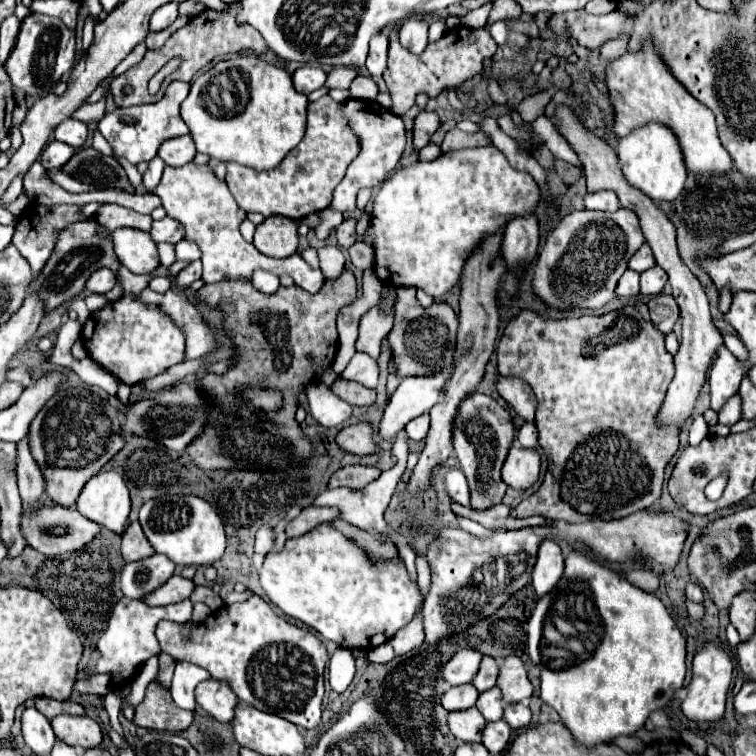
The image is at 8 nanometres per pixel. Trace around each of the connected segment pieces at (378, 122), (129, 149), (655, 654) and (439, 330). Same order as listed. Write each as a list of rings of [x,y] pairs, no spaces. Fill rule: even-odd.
[[[348,99],[342,103],[342,109],[344,109],[344,117],[348,117],[348,125],[352,125],[352,131],[356,133],[356,137],[360,137],[360,153],[346,169],[346,175],[336,187],[328,209],[352,213],[356,209],[358,189],[380,185],[390,175],[390,171],[396,167],[404,151],[404,145],[406,145],[406,131],[404,131],[404,123],[400,117],[396,117],[394,113],[390,113],[388,109],[380,107],[374,101]]]
[[[172,81],[164,93],[164,97],[158,103],[152,105],[138,105],[128,109],[114,109],[112,113],[106,113],[98,121],[98,131],[104,135],[104,139],[110,143],[116,157],[130,161],[132,165],[138,165],[142,161],[150,161],[156,157],[156,151],[162,141],[188,135],[188,127],[184,125],[180,117],[180,103],[188,97],[190,83]]]
[[[552,539],[542,541],[538,549],[538,559],[532,571],[532,585],[536,595],[542,597],[538,599],[536,609],[532,611],[532,617],[528,621],[528,655],[538,667],[542,667],[540,699],[556,709],[560,721],[566,725],[578,745],[594,749],[598,743],[614,741],[618,735],[634,735],[638,729],[644,727],[648,715],[656,709],[664,709],[674,697],[674,691],[684,685],[686,641],[672,615],[666,611],[664,603],[656,595],[632,587],[616,571],[600,565],[580,551],[572,551],[566,557],[564,569],[562,549]],[[548,621],[554,623],[560,635],[558,643],[546,643]],[[552,645],[558,645],[566,651],[566,659],[562,661],[562,665],[552,665]]]
[[[400,287],[394,305],[394,327],[390,331],[390,347],[396,353],[392,355],[392,359],[396,365],[396,375],[400,379],[444,373],[444,369],[452,365],[458,335],[458,315],[454,315],[454,309],[446,303],[422,307],[412,287]]]

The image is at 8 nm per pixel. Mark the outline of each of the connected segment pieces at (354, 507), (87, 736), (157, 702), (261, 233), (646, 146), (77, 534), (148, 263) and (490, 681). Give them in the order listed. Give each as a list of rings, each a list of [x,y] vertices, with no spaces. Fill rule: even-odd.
[[[404,431],[398,433],[396,443],[394,443],[394,447],[392,447],[392,453],[398,457],[396,467],[392,467],[390,471],[384,471],[374,483],[368,483],[368,485],[366,485],[364,489],[360,489],[360,491],[354,491],[354,489],[348,489],[348,487],[328,489],[328,491],[324,491],[322,495],[318,495],[312,505],[316,505],[316,507],[336,507],[336,509],[340,511],[340,519],[344,519],[344,521],[348,521],[348,523],[352,523],[352,525],[358,525],[360,529],[380,531],[380,533],[388,535],[388,537],[398,545],[400,557],[404,559],[404,543],[398,543],[398,537],[388,531],[388,525],[386,525],[386,521],[384,521],[384,511],[386,511],[386,507],[388,507],[388,503],[390,503],[390,499],[392,499],[392,495],[394,495],[394,489],[396,489],[396,485],[398,485],[402,473],[404,473],[404,459],[408,457],[406,433],[404,433]]]
[[[58,715],[52,719],[52,729],[60,741],[70,747],[96,747],[102,741],[102,729],[98,721],[88,715]]]
[[[158,681],[150,683],[148,689],[146,689],[146,699],[134,709],[134,723],[140,725],[140,727],[146,727],[146,729],[152,729],[152,731],[164,731],[164,733],[178,733],[178,731],[184,731],[192,721],[194,721],[194,711],[186,711],[186,709],[180,709],[174,701],[172,701],[172,695],[166,687],[162,687]]]
[[[274,215],[256,227],[254,247],[268,257],[290,257],[298,251],[298,221]]]
[[[648,123],[640,129],[634,129],[630,135],[622,137],[618,145],[618,161],[626,181],[632,183],[632,187],[640,189],[644,195],[648,195],[656,203],[674,201],[684,189],[684,181],[686,181],[682,151],[676,137],[672,135],[674,133],[668,127],[664,129],[664,125]]]
[[[60,505],[36,509],[30,517],[22,519],[22,531],[24,531],[26,543],[48,557],[80,551],[84,545],[88,545],[100,533],[100,529],[102,529],[102,525],[96,525],[94,521],[86,519],[76,509],[64,509]]]
[[[116,229],[112,231],[112,243],[118,261],[132,273],[152,273],[160,265],[156,243],[144,231]]]
[[[484,655],[480,661],[480,669],[472,681],[472,685],[482,693],[484,689],[490,689],[496,685],[496,675],[498,675],[498,663],[496,659]]]

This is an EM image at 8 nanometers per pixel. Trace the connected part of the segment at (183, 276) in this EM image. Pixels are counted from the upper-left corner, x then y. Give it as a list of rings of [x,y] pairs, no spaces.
[[[192,261],[188,267],[184,267],[184,269],[176,275],[174,283],[176,283],[178,287],[186,289],[192,281],[200,279],[200,275],[202,275],[202,263],[200,263],[200,261]]]

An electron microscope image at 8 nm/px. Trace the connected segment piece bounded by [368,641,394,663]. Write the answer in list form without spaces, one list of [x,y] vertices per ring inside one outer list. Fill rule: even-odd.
[[[386,641],[384,645],[378,645],[376,649],[368,651],[368,657],[380,657],[380,663],[386,663],[388,659],[394,659],[394,649],[392,645]]]

